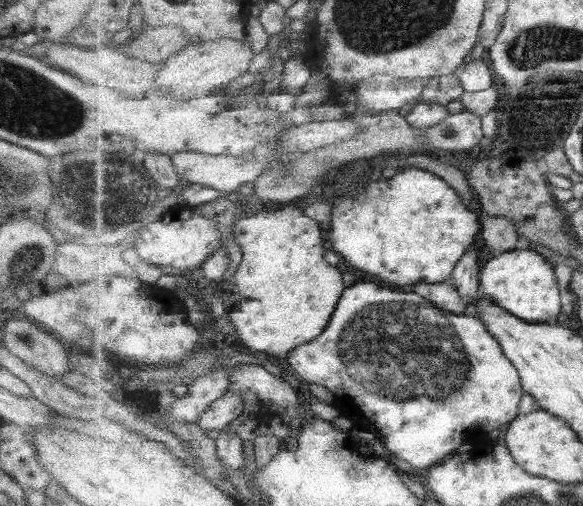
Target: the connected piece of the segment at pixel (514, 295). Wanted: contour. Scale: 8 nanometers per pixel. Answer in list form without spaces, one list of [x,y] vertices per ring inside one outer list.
[[[521,246],[517,250],[496,255],[482,270],[482,287],[503,309],[525,321],[547,323],[551,318],[561,315],[561,285],[554,265],[535,250]]]

